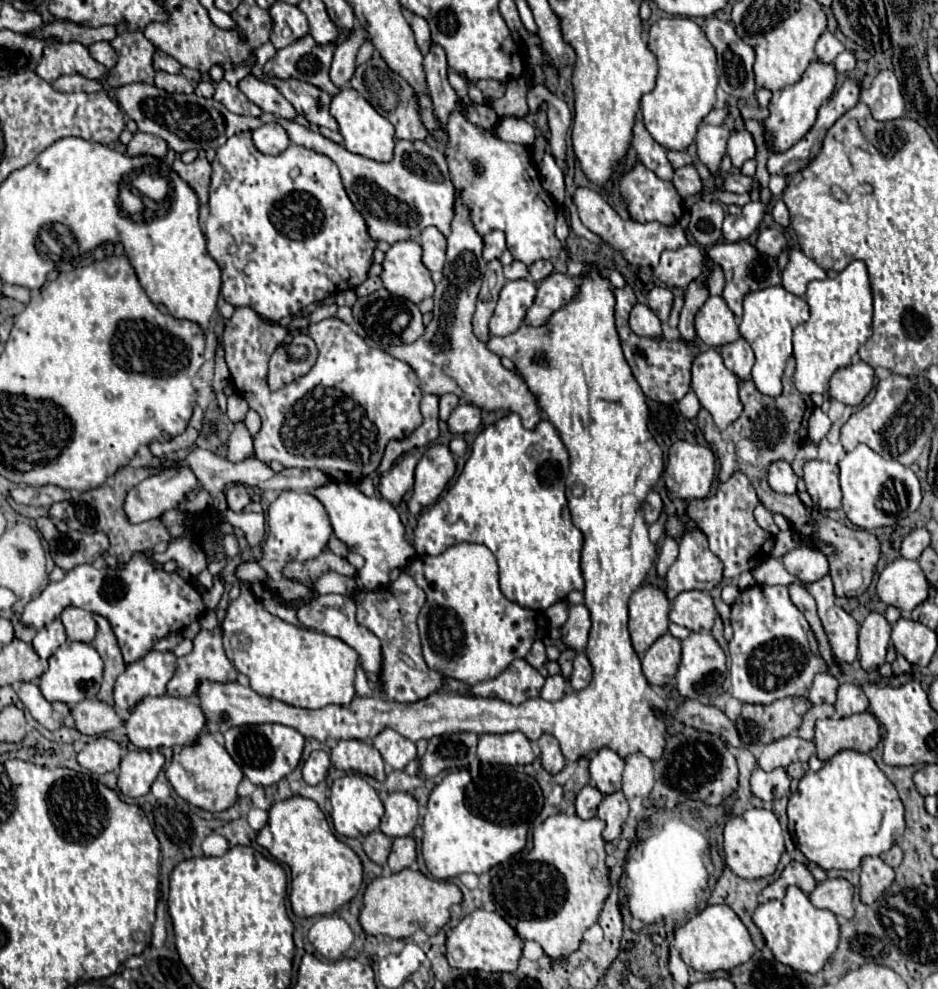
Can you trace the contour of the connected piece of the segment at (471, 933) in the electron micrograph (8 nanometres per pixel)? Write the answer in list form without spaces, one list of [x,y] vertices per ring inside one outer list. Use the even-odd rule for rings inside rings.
[[[475,909],[459,921],[459,925],[447,935],[445,957],[451,967],[464,971],[515,971],[521,959],[523,939],[515,929],[497,913]]]

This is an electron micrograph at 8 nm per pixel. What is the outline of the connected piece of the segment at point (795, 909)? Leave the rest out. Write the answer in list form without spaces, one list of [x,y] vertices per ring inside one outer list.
[[[789,887],[781,901],[773,899],[761,903],[753,913],[753,923],[761,929],[775,959],[789,965],[796,973],[819,973],[839,943],[839,923],[835,915],[813,907],[809,897],[797,887]]]

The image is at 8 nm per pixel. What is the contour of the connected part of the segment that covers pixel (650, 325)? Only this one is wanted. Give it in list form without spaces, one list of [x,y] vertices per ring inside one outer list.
[[[637,303],[637,305],[631,309],[629,325],[631,325],[631,329],[633,329],[639,337],[653,337],[653,339],[661,339],[661,337],[663,337],[661,321],[659,321],[659,317],[657,317],[647,305]]]

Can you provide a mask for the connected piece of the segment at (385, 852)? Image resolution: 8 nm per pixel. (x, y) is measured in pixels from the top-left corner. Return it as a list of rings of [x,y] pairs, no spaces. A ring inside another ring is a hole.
[[[375,829],[369,835],[365,835],[363,849],[365,849],[367,857],[373,863],[385,865],[387,863],[387,857],[389,857],[389,851],[391,851],[391,839],[387,835],[383,835],[379,829]]]

